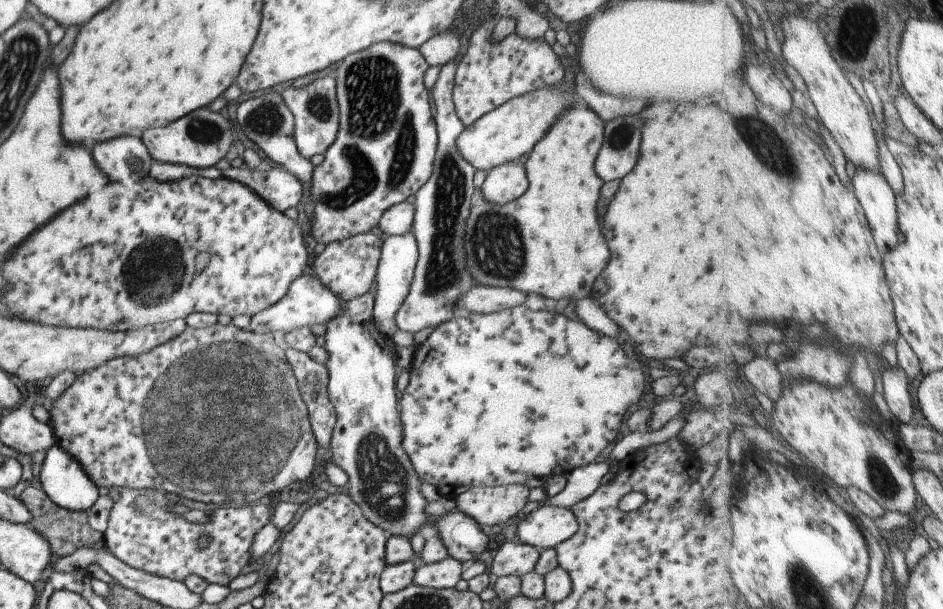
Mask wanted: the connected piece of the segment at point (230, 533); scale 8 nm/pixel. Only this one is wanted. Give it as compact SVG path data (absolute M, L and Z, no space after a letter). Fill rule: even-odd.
M121 488L118 500L113 504L108 520L108 528L103 532L103 540L105 548L110 551L112 556L118 558L126 567L132 567L136 570L143 570L154 576L162 576L170 580L178 580L183 582L186 576L200 576L207 580L209 584L228 585L236 577L241 575L241 570L252 560L252 544L254 544L254 535L261 530L266 524L271 522L272 509L269 505L261 501L256 504L243 504L238 508L218 508L207 510L206 513L210 517L207 523L191 523L184 516L178 516L174 512L170 512L170 506L173 505L168 498L166 492L162 490L147 490L154 496L156 500L156 512L152 516L146 514L138 514L132 508L132 500L138 496L139 489ZM208 534L208 544L206 546L198 546L200 538Z

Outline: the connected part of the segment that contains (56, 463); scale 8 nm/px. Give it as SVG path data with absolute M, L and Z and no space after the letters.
M55 444L45 455L39 477L48 498L66 510L85 512L100 496L82 466Z

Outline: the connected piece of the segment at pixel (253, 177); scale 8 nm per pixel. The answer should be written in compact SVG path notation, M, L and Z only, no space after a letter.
M283 166L258 170L249 170L248 167L229 167L226 170L220 170L220 174L222 177L245 184L274 210L280 212L286 212L288 208L296 208L304 196L301 180Z

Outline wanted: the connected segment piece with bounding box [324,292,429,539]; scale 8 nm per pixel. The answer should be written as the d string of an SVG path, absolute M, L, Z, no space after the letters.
M370 292L352 300L342 300L342 312L326 324L324 350L328 352L325 364L329 372L328 398L336 409L336 424L330 440L331 460L349 475L350 498L372 524L380 526L389 536L411 539L426 524L429 516L426 504L429 502L420 490L423 480L418 478L408 454L402 448L400 394L396 390L396 344L376 328L373 319L374 304L375 298Z

